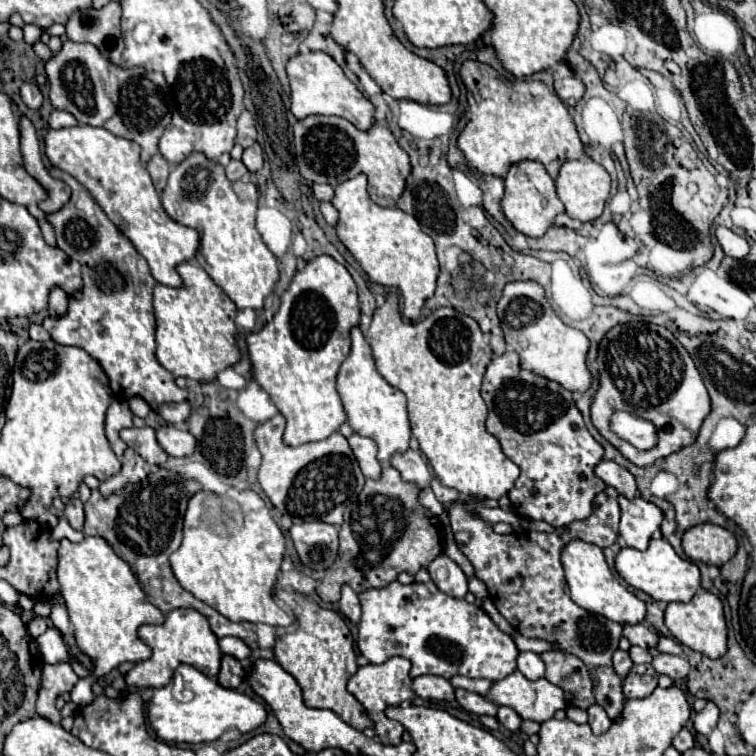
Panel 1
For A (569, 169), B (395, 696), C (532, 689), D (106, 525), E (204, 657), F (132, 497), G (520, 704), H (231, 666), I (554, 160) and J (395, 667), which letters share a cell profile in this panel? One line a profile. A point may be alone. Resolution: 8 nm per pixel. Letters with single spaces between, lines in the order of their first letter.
A
B J
C G
D F
E
H
I

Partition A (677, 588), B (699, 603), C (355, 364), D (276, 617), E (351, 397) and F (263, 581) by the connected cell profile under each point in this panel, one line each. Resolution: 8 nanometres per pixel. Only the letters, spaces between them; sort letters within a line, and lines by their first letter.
A
B
C E
D F

